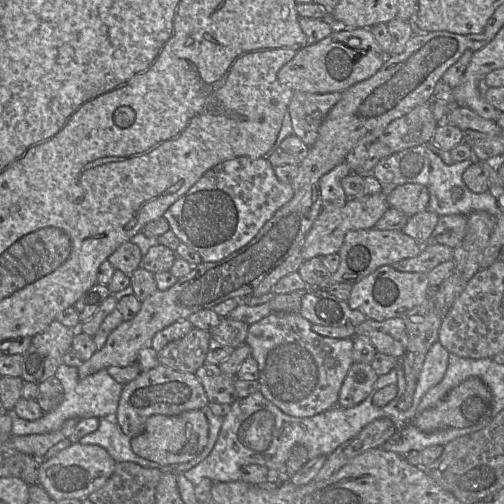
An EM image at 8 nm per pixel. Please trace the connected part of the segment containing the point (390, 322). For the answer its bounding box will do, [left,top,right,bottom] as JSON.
[356,317,408,359]

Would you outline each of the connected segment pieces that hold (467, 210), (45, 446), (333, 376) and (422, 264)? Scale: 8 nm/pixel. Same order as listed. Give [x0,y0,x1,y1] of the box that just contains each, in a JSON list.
[[372,145,499,223],[10,418,81,461],[246,312,353,417],[392,244,454,273]]

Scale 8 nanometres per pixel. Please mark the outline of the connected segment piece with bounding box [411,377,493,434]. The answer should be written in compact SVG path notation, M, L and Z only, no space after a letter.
M470 377L449 391L436 406L417 413L412 425L424 433L435 433L449 428L466 428L476 425L491 415L493 396L478 377Z

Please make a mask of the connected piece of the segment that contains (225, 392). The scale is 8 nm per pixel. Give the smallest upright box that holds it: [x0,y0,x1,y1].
[195,362,236,405]

